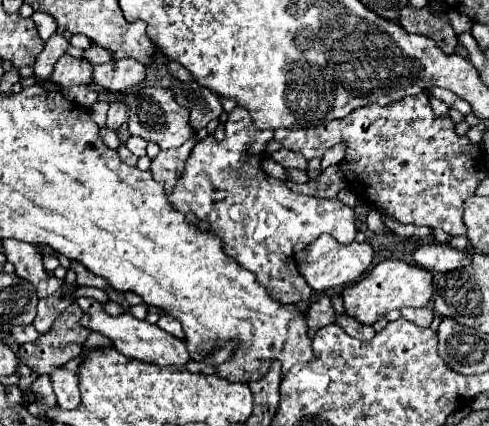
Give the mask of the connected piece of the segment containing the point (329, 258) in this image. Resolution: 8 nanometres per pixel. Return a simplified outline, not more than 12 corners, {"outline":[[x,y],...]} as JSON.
{"outline":[[320,235],[296,253],[314,291],[352,285],[368,271],[368,243]]}

